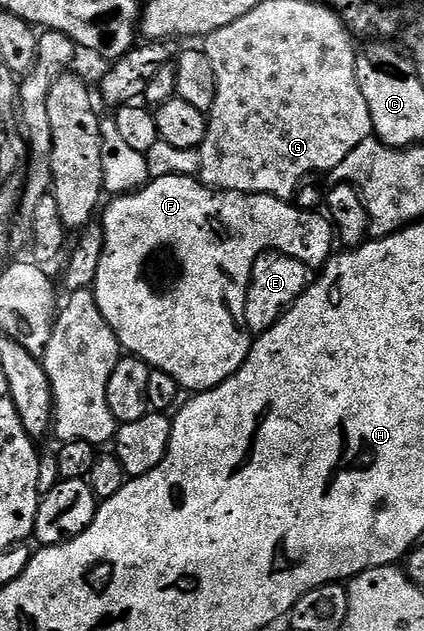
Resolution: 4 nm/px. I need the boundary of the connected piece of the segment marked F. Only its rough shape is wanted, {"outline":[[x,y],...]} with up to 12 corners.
{"outline":[[192,175],[104,205],[91,289],[194,394],[247,358],[253,263],[328,215]]}

